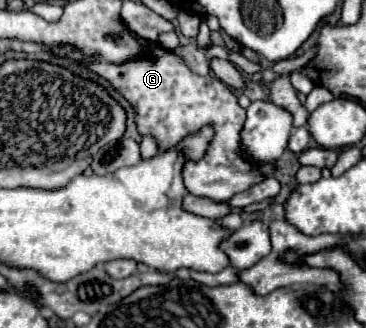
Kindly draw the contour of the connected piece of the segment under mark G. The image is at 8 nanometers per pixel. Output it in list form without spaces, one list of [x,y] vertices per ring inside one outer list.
[[[122,22],[122,26],[132,34],[132,38],[136,38],[136,42],[148,48],[148,54],[128,58],[128,62],[122,64],[106,64],[92,56],[84,58],[82,64],[94,74],[106,78],[112,88],[128,100],[128,104],[136,112],[136,126],[140,136],[152,136],[158,142],[160,152],[172,150],[172,146],[178,146],[188,134],[196,134],[200,126],[212,126],[214,136],[208,144],[208,154],[204,154],[200,162],[192,162],[190,158],[186,158],[184,162],[182,178],[186,190],[194,196],[224,202],[234,194],[248,190],[248,186],[254,186],[256,182],[268,178],[262,166],[256,166],[240,152],[240,132],[244,128],[246,110],[236,102],[236,94],[230,90],[230,86],[224,86],[224,82],[214,76],[194,74],[172,50],[138,36],[134,30],[128,28],[126,22]]]

